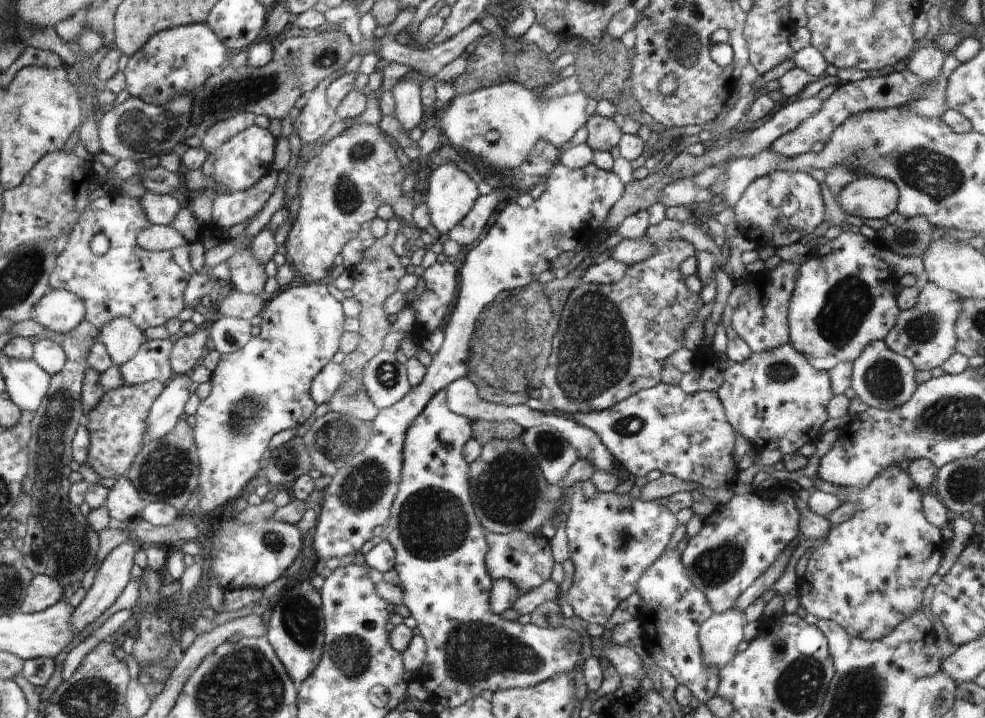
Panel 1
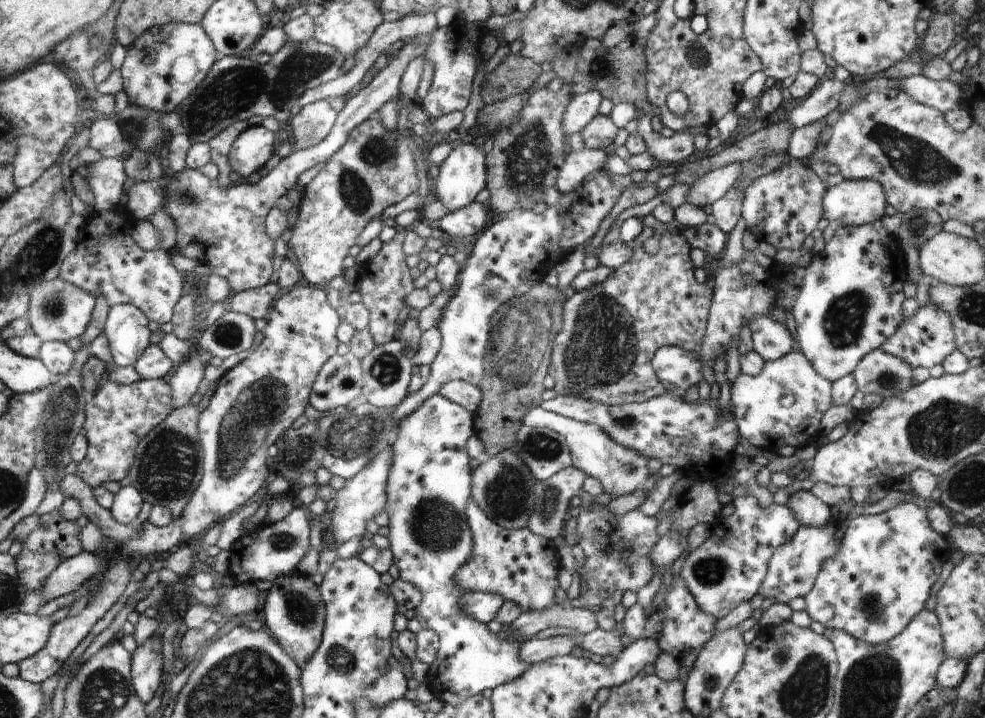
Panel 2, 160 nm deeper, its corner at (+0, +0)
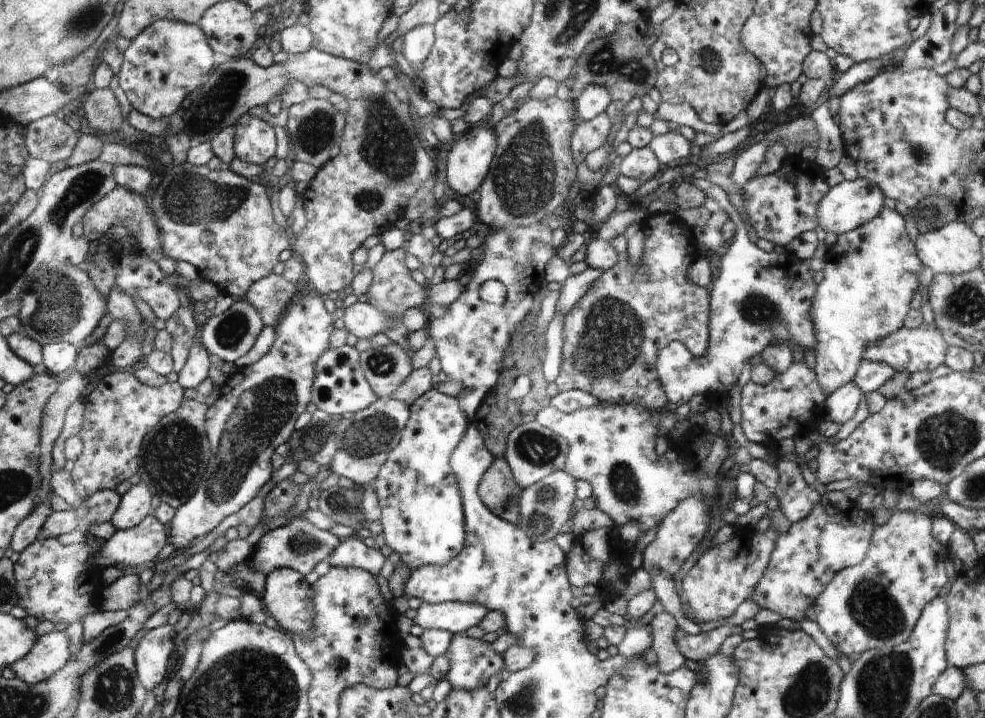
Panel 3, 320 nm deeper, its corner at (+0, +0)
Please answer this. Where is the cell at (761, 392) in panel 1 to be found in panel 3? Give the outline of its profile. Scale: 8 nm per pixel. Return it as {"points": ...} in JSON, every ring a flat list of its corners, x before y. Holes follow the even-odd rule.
{"points":[[792,362,784,372,773,372,772,382,766,385,748,382,742,388,742,423,739,427,750,443,762,446,773,445,794,436,817,437,823,421,823,406,826,392,820,388,814,370,805,362]]}

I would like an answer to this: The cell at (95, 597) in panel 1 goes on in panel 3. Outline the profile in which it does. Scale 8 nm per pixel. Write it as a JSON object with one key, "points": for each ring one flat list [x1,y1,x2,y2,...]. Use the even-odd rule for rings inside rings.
{"points":[[54,629,38,637,37,644,30,650,30,654,14,662,10,668,23,682,36,685,38,682,45,682,68,665,71,661,68,660,70,654,66,630]]}

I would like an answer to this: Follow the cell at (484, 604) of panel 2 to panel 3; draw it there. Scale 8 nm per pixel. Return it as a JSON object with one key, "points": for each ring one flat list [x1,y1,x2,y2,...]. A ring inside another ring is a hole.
{"points":[[422,603,413,621,423,629,442,629,451,634,461,634,468,628,478,626,486,614,488,614,488,608,482,604]]}

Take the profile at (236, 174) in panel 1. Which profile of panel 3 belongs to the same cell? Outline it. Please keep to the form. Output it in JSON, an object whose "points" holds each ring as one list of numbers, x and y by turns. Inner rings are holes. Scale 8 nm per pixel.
{"points":[[246,114,235,128,235,157,249,164,264,167,276,150,272,126]]}

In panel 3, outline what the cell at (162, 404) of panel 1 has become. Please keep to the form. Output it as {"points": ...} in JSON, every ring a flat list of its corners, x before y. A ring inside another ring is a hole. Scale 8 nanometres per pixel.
{"points":[[197,342,190,348,188,359,178,372,177,383,183,389,196,389,207,377,210,370,210,356]]}

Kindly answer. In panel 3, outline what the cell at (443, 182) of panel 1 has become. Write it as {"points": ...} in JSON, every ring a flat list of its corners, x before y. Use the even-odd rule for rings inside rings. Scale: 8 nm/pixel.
{"points":[[493,123,472,128,451,147,446,160,446,184,461,196,468,196,482,186,494,159,497,138]]}

